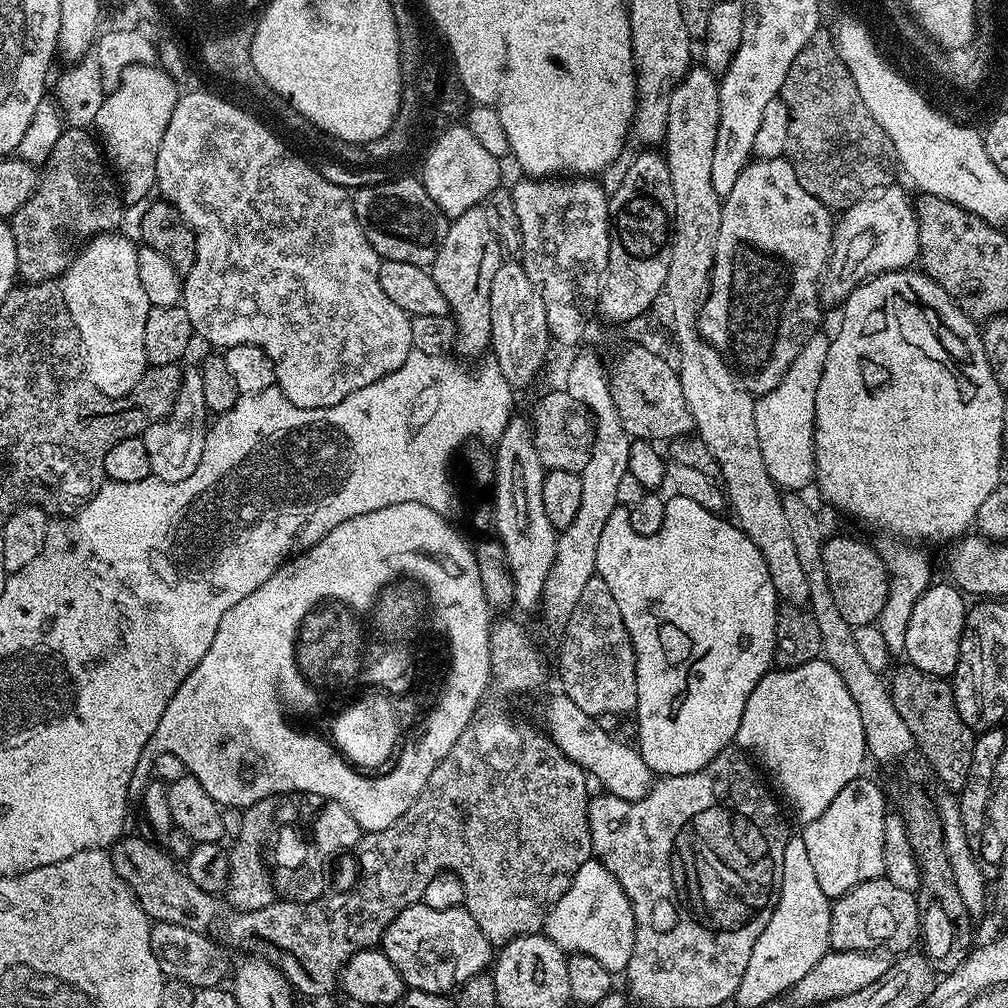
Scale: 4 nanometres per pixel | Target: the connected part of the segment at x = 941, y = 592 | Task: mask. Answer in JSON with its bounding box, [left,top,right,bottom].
[902,583,966,678]

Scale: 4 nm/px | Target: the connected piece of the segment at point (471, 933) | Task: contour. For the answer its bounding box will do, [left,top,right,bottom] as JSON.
[382,902,494,993]

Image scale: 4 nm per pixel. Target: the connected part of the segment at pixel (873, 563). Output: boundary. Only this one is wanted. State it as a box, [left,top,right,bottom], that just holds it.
[822,535,889,629]

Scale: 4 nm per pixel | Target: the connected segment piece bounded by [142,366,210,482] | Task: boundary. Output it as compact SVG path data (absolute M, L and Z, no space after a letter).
M193 366L180 377L180 389L172 412L164 420L151 424L142 437L146 442L146 455L150 458L150 470L156 479L162 482L182 482L182 478L190 478L190 474L198 470L198 462L202 462L209 416L208 407L202 398L202 374L199 367Z

